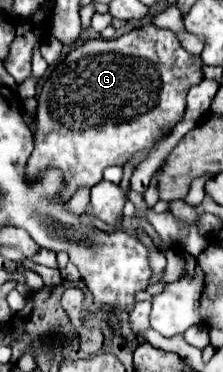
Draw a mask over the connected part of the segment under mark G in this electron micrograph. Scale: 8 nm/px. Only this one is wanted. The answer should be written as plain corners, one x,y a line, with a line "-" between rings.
146,23
118,39
86,39
76,41
70,53
54,65
40,87
38,109
34,117
34,151
26,165
26,179
34,183
50,167
64,173
64,191
60,201
68,201
78,189
94,187
102,181
102,173
110,165
124,165
136,151
148,149
158,131
174,127
186,107
186,93
204,79
202,65
196,55
188,53
178,35
170,29

